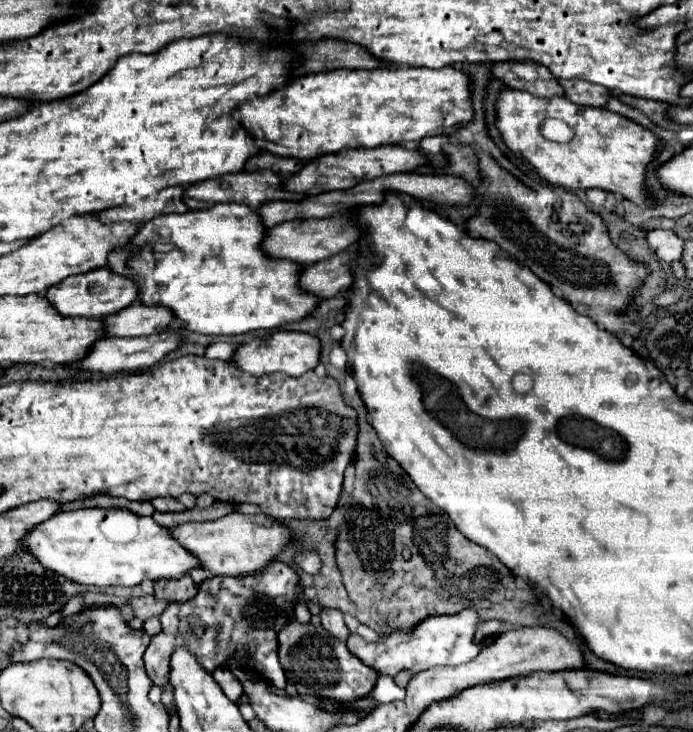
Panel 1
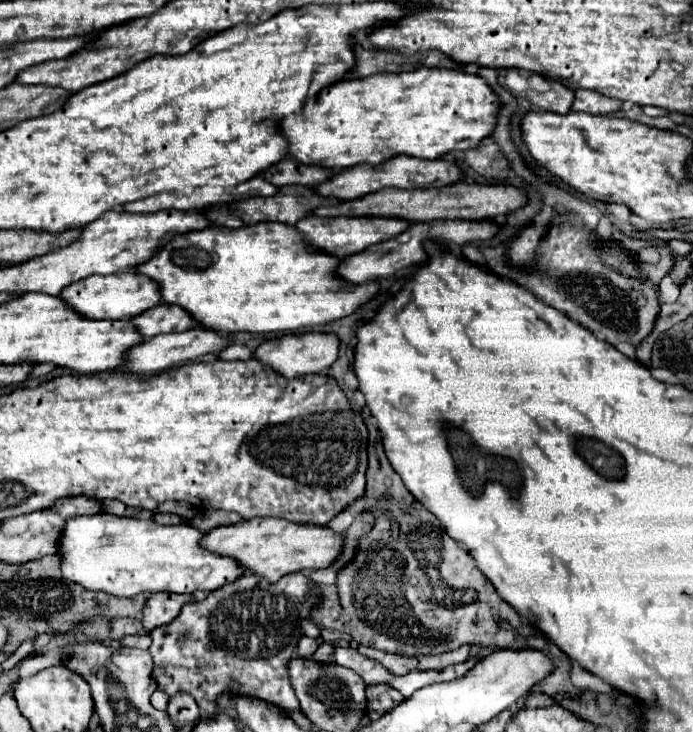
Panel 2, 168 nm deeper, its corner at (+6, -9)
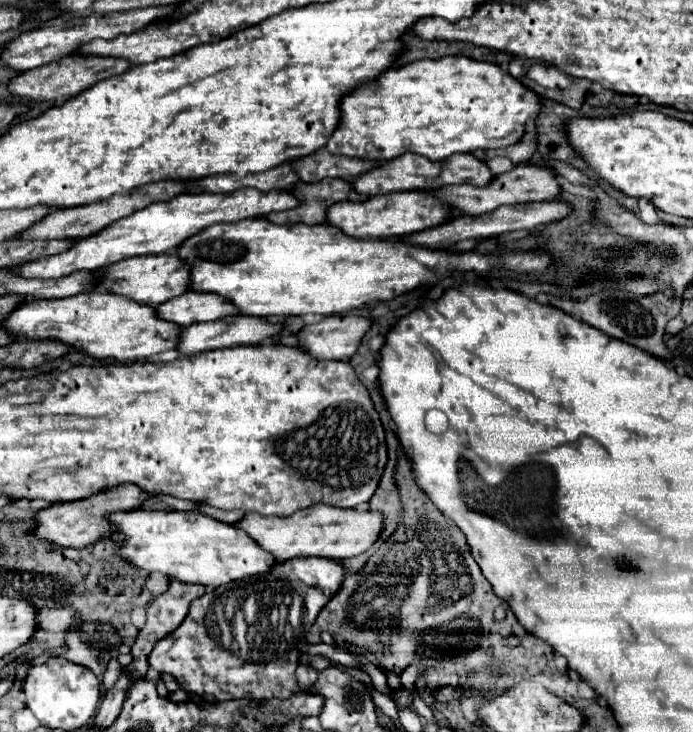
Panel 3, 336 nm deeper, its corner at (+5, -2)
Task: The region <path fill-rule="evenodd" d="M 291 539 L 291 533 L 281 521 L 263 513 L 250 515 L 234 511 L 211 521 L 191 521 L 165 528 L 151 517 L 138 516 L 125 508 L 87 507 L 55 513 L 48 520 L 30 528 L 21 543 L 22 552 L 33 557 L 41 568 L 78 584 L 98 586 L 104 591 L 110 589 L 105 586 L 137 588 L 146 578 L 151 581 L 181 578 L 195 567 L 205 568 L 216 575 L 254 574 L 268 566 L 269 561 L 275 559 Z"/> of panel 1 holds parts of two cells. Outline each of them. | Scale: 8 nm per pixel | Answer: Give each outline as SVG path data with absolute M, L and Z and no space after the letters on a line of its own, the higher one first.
M87 507L55 513L48 520L30 528L21 543L22 552L33 557L41 568L78 584L98 586L102 591L110 589L105 586L137 588L146 578L151 581L181 578L192 568L200 567L197 558L170 537L169 528L160 526L151 517L138 516L125 508Z
M237 511L211 521L185 522L169 528L170 537L195 556L201 568L216 575L250 575L260 572L291 541L291 533L281 521L267 514L244 514Z

